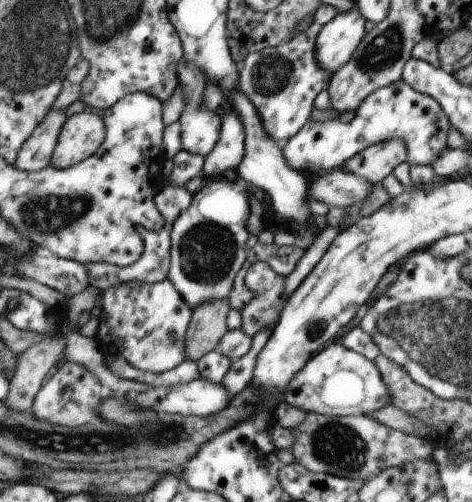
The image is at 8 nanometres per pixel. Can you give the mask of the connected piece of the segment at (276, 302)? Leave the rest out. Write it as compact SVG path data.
M259 261L245 269L245 282L254 293L254 299L241 309L242 331L250 337L256 337L264 327L276 329L280 315L286 307L286 277L281 278L268 263Z

